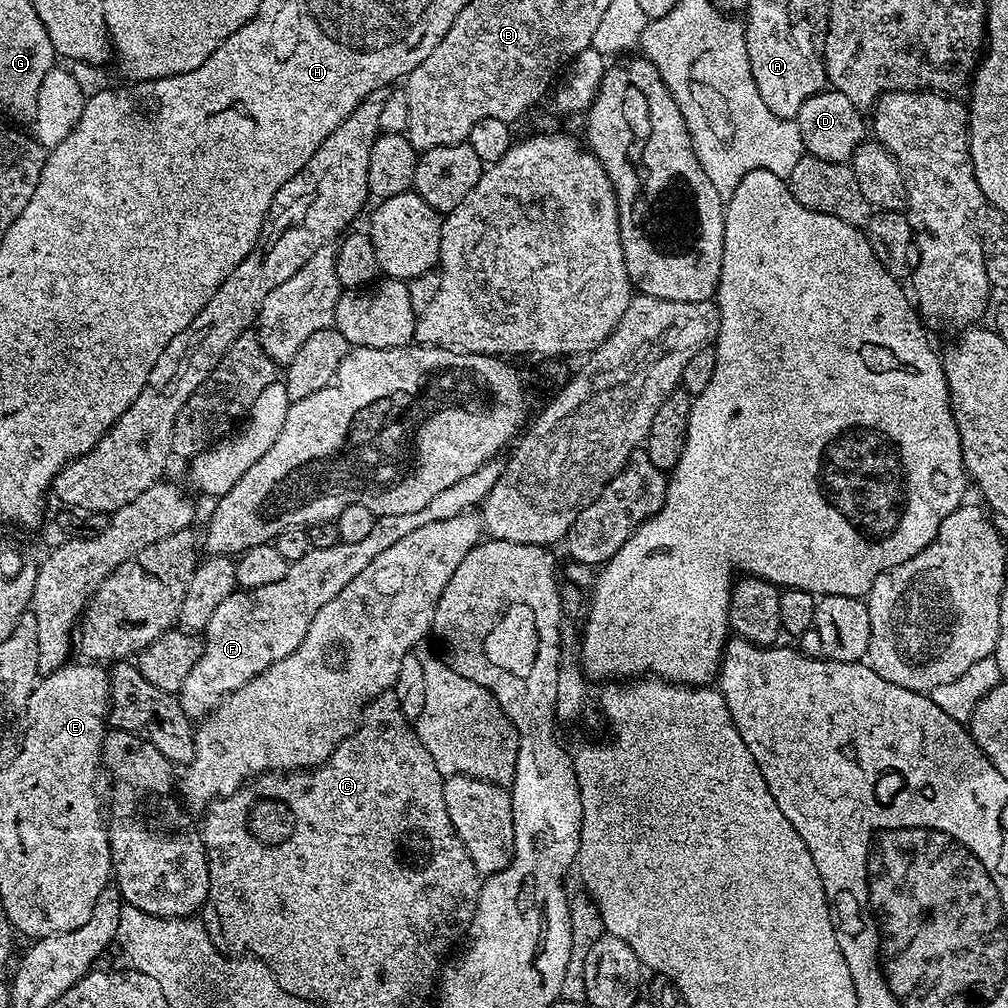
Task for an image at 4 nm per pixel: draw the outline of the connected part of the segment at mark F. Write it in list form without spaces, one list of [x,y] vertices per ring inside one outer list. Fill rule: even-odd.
[[[496,462],[478,466],[474,474],[466,474],[462,482],[454,482],[454,486],[446,486],[442,494],[434,494],[422,510],[414,510],[410,514],[386,514],[377,516],[374,530],[362,542],[338,543],[327,550],[312,548],[302,558],[291,561],[286,578],[278,582],[270,582],[266,586],[237,590],[230,593],[214,614],[210,614],[210,622],[202,629],[202,647],[198,662],[182,682],[178,699],[182,710],[189,718],[200,718],[207,715],[219,705],[225,696],[241,688],[250,678],[268,668],[274,662],[286,658],[298,648],[306,630],[310,630],[310,622],[314,622],[314,614],[330,602],[344,589],[382,550],[394,546],[398,538],[406,538],[406,534],[427,526],[430,522],[442,522],[446,518],[461,516],[462,513],[481,505],[494,490],[494,482],[498,482],[502,468]]]

